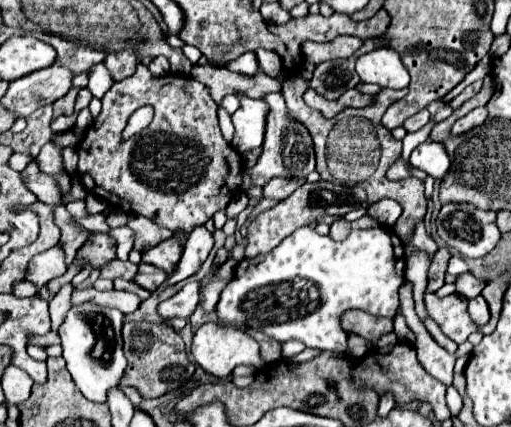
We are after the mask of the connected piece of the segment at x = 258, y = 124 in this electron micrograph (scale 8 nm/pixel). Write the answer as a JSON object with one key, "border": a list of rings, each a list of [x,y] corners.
{"border":[[[239,96],[239,100],[241,100],[241,108],[235,112],[233,146],[239,152],[247,152],[263,144],[265,122],[267,122],[267,102],[251,100],[247,96]]]}

